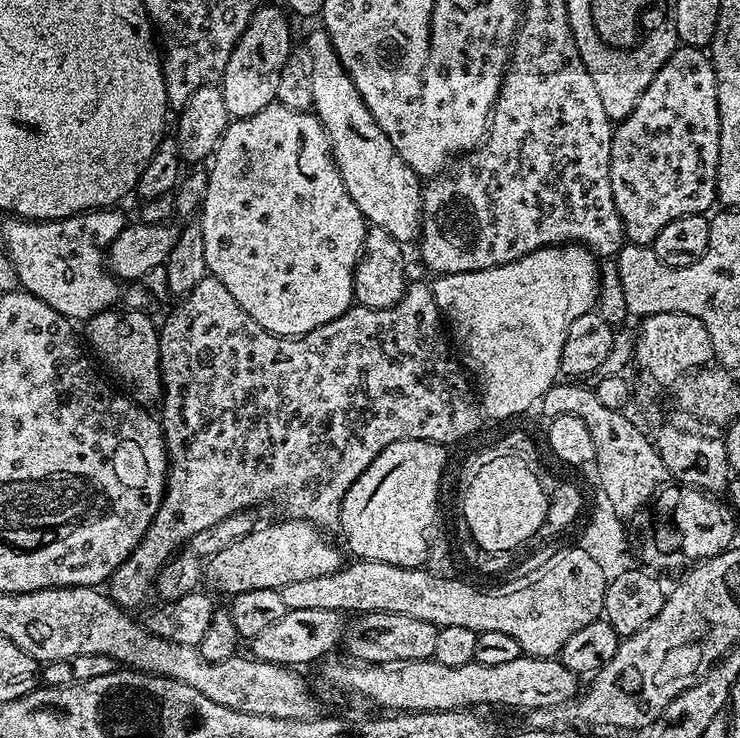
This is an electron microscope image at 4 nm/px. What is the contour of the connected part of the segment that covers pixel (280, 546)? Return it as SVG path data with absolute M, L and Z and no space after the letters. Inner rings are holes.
M284 518L281 524L268 524L257 527L246 538L234 542L226 550L218 550L206 564L206 580L220 592L228 592L229 597L242 594L246 590L281 589L290 582L306 582L306 578L322 578L322 574L334 574L342 567L340 552L327 540L325 533L317 525L299 518Z

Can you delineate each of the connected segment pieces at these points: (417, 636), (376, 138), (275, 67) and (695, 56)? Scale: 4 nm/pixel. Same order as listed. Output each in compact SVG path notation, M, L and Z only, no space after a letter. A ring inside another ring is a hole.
M365 612L357 615L356 620L347 625L343 632L342 648L352 655L351 659L366 664L389 664L399 660L430 660L434 654L434 645L438 639L438 628L430 622L410 618L406 614L393 612Z
M317 30L309 34L306 63L312 87L311 111L326 130L332 147L332 160L346 186L346 194L350 194L354 206L358 206L371 227L386 230L386 234L401 242L415 241L420 231L421 177L413 168L406 166L386 134L382 134L378 122L374 122L327 32Z
M271 6L259 8L230 54L230 62L219 85L229 117L253 116L276 99L282 66L286 66L286 62L293 55L292 32L288 29L287 20L289 17L281 12Z
M687 46L677 47L670 59L660 67L658 74L646 86L646 90L638 98L631 114L615 125L610 146L609 184L613 188L614 206L621 216L624 224L624 235L631 243L651 245L652 239L666 226L666 222L674 222L674 218L683 216L698 216L707 213L711 204L717 203L716 197L716 171L718 170L719 154L719 114L718 114L718 90L716 89L716 72L712 69L712 61L707 51Z

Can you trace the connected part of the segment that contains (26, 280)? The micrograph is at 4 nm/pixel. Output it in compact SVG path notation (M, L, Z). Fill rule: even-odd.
M97 208L91 212L80 212L77 216L68 216L64 220L5 219L8 221L4 224L2 248L14 266L19 287L73 322L87 322L100 312L109 311L115 305L112 303L115 300L117 303L122 296L121 285L106 267L106 250L117 234L126 227L123 214L116 211L120 210Z

